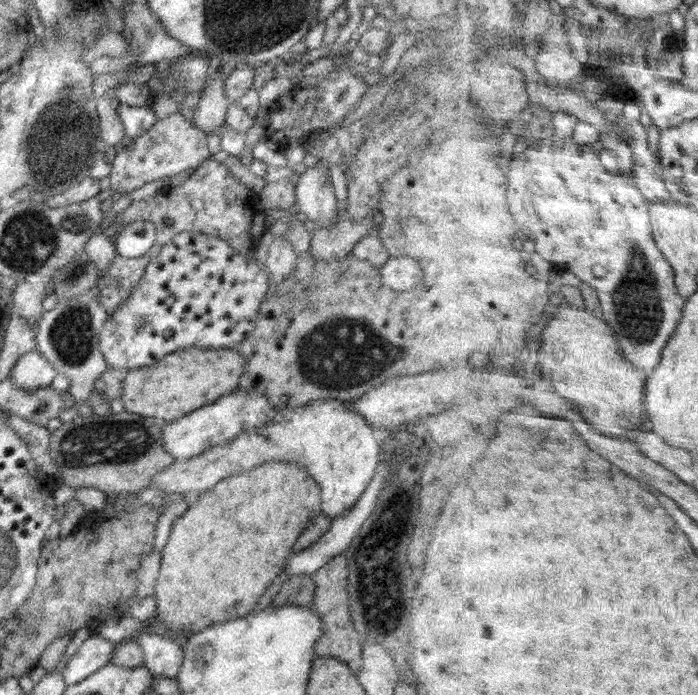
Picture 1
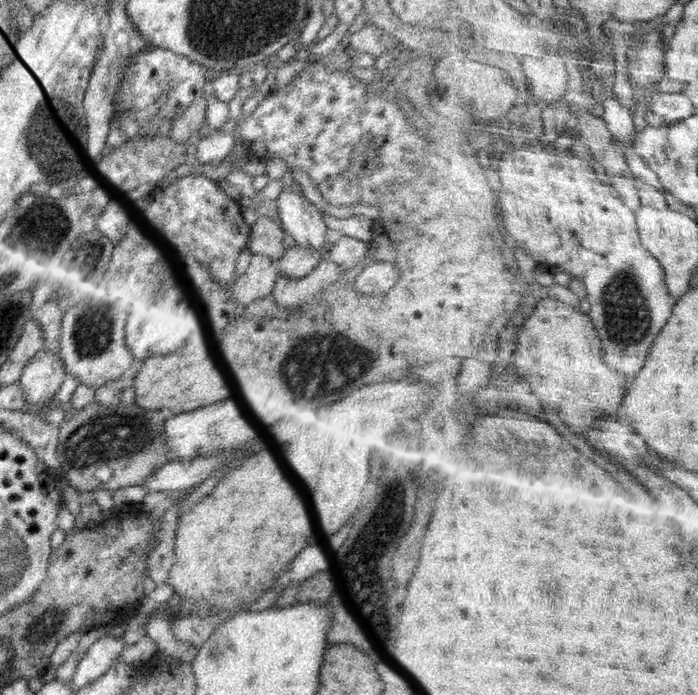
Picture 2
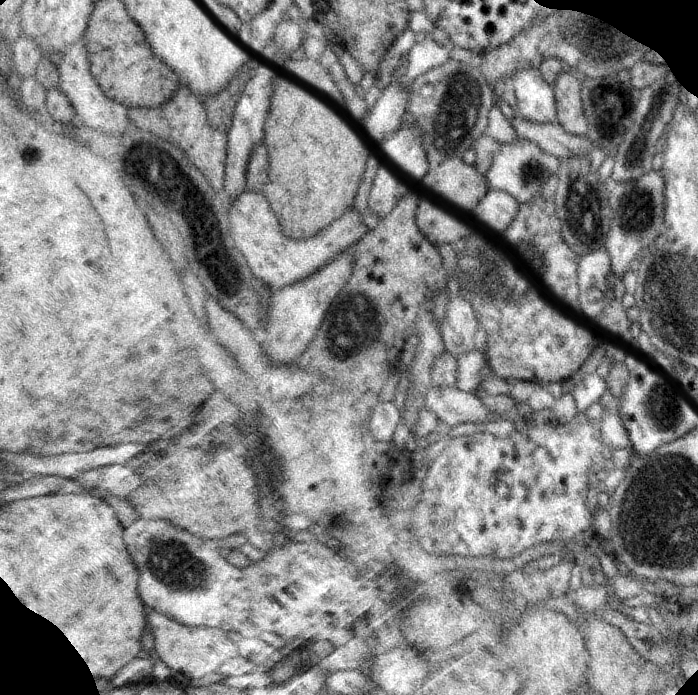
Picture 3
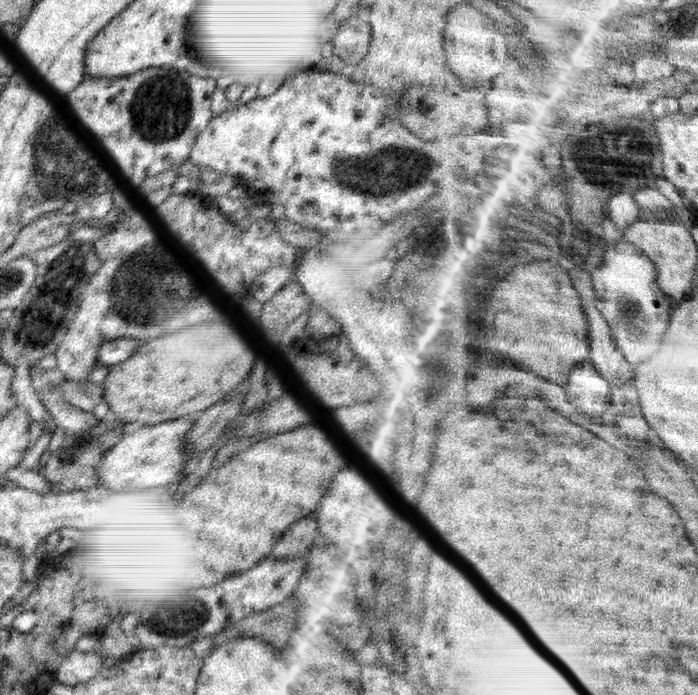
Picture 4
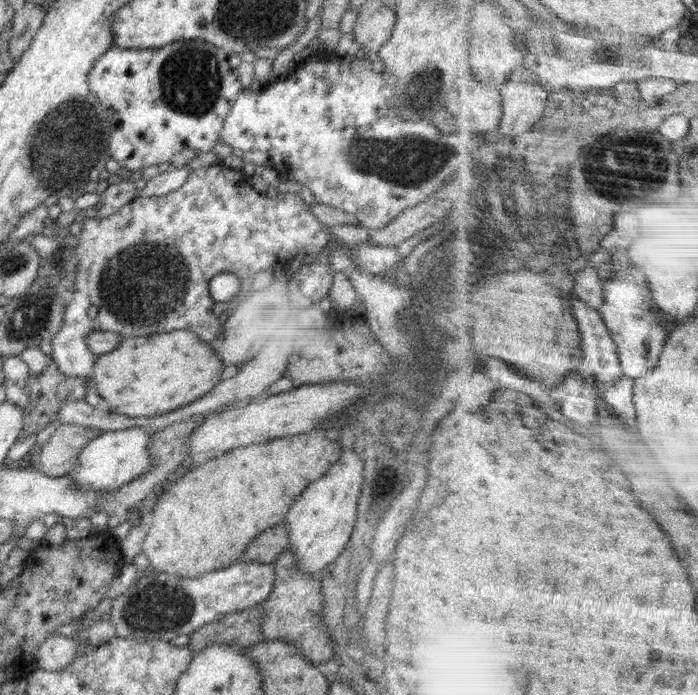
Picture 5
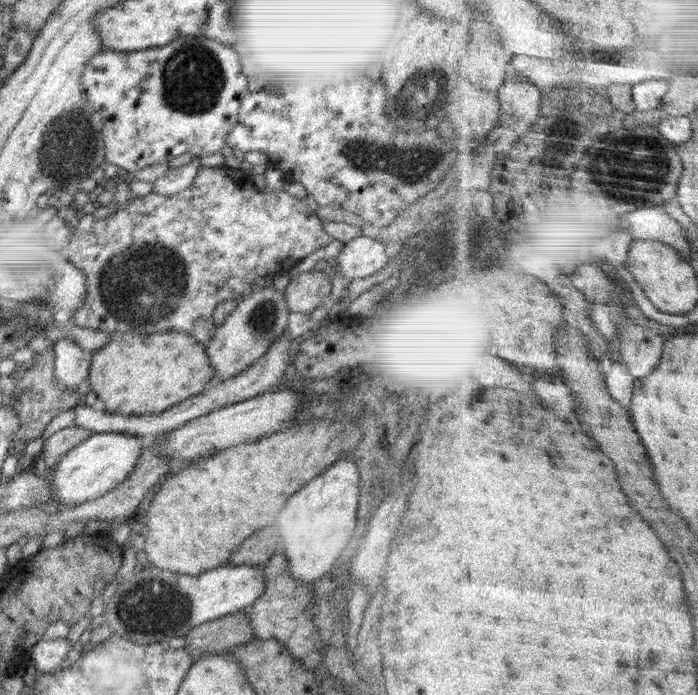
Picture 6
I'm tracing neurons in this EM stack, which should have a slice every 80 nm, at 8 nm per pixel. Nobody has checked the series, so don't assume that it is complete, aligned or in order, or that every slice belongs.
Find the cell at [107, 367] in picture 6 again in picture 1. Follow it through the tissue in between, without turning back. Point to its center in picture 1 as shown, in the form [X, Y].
[189, 379]

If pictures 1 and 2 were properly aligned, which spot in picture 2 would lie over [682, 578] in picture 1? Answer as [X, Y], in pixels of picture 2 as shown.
[684, 582]

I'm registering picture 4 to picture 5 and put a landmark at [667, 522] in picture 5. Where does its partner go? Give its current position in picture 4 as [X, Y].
[673, 507]

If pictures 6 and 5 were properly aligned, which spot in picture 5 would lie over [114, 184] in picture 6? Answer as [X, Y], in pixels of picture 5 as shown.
[114, 184]

